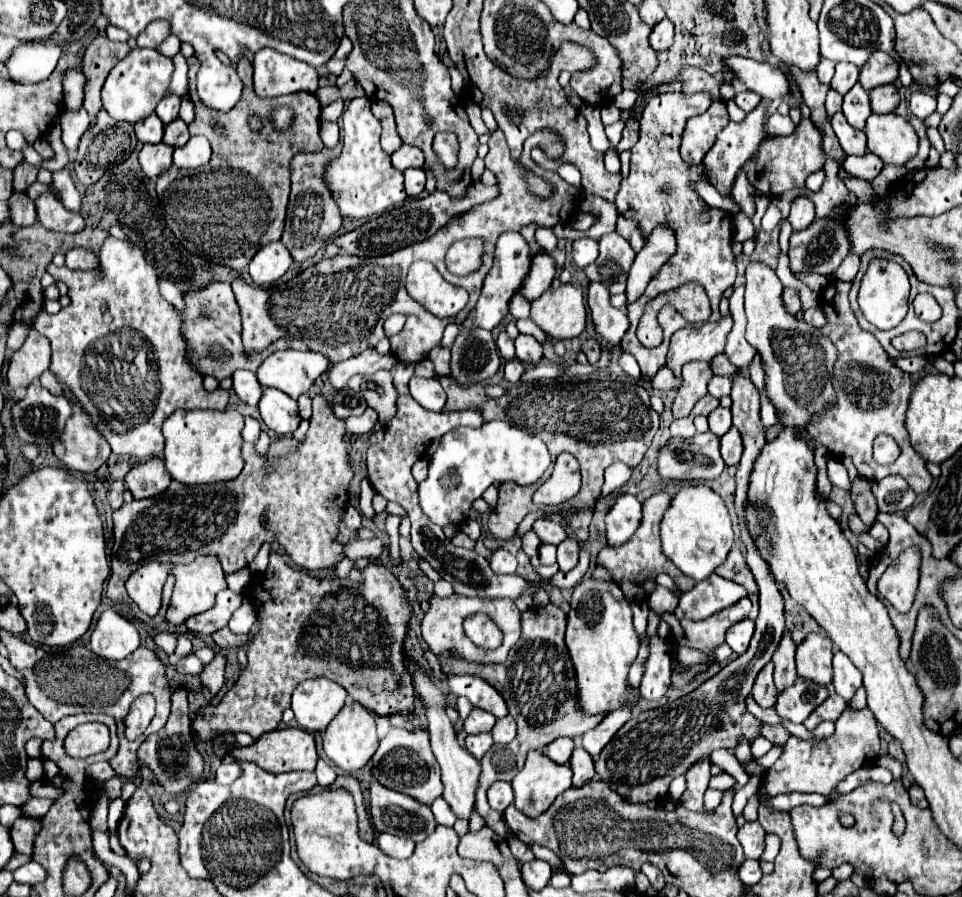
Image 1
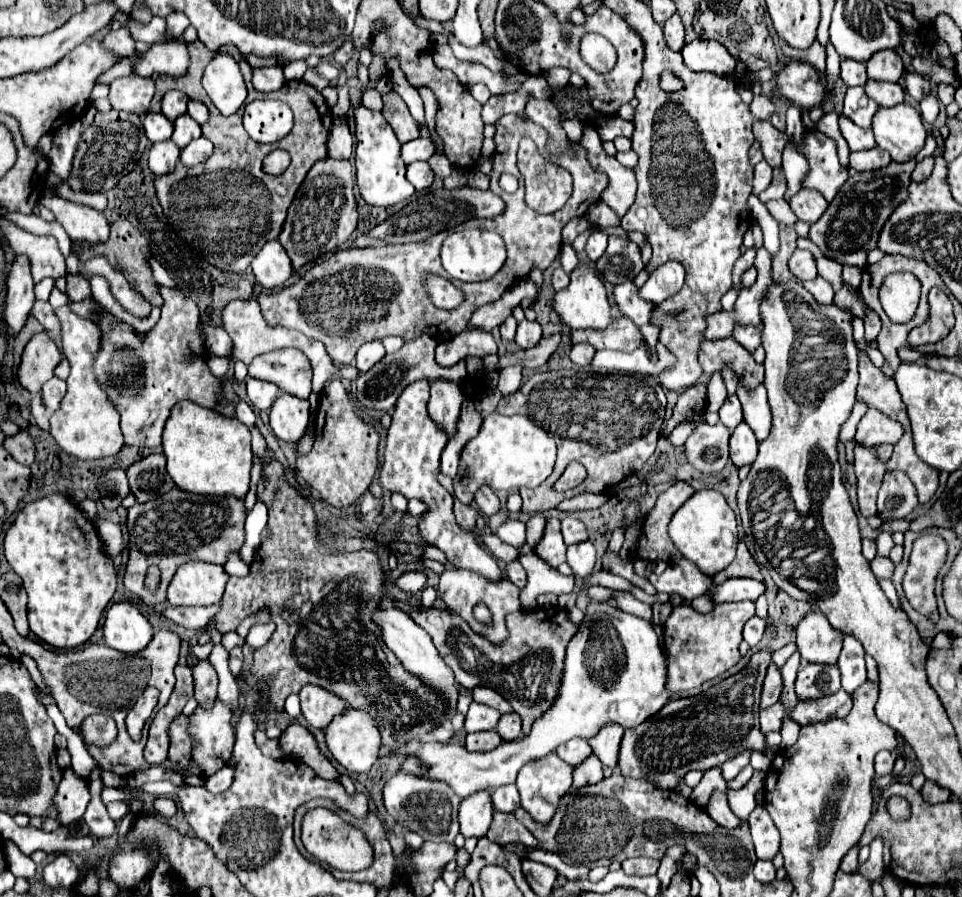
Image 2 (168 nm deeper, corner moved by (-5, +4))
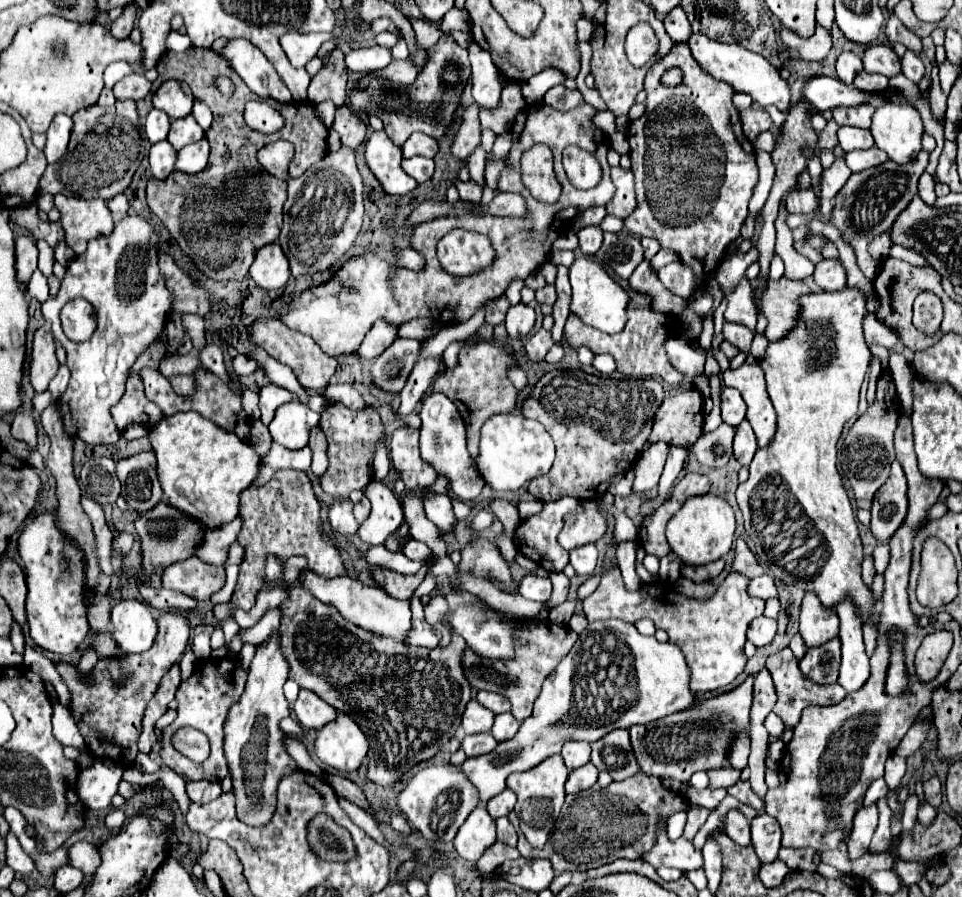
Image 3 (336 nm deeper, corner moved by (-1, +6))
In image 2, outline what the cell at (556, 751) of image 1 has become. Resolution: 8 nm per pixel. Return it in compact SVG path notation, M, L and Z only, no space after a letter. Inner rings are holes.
M570 739L568 743L560 745L556 749L556 753L558 753L560 759L564 759L566 763L570 763L572 767L578 767L586 757L592 755L592 749L590 749L590 745L588 745L586 739Z

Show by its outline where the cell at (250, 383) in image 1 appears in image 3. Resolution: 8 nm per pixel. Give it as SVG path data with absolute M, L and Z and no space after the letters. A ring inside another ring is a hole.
M264 385L264 387L260 387L258 397L260 397L260 399L258 399L258 407L260 407L260 411L262 411L260 421L262 421L264 425L270 423L270 419L274 417L276 407L280 407L282 403L292 401L292 393L286 391L286 389L282 389L282 387L278 387L278 385Z

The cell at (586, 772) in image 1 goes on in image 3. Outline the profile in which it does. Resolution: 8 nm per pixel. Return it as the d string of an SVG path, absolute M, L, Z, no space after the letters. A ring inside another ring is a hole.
M586 763L578 769L570 771L570 777L566 781L566 793L576 793L582 789L590 789L598 779L598 769L592 763Z

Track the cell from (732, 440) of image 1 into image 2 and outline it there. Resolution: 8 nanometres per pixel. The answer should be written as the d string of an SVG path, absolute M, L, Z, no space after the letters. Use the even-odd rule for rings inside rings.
M742 421L730 437L730 459L736 467L752 465L758 455L758 441L754 437L754 431Z

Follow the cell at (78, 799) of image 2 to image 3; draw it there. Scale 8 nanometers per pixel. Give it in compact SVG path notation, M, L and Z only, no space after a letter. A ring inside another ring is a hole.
M96 759L88 771L80 771L76 781L78 799L86 809L110 809L112 797L122 779L122 767L108 759Z

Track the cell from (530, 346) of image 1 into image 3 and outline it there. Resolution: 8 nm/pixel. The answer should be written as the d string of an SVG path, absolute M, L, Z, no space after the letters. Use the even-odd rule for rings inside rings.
M514 305L508 309L508 315L506 315L506 329L508 329L508 335L512 339L522 339L522 337L528 337L532 327L534 327L534 309L528 307L528 305Z

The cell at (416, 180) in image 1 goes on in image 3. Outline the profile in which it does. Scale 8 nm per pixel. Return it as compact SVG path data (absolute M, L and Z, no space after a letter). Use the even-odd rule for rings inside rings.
M410 157L410 159L402 159L402 169L416 183L426 183L434 173L434 161L426 157Z

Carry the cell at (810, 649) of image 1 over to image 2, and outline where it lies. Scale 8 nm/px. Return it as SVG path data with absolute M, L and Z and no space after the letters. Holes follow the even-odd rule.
M810 611L796 629L796 647L804 661L834 665L842 649L842 633L838 633L822 613Z

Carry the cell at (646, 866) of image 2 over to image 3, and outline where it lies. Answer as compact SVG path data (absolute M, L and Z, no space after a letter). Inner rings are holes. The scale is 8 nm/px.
M664 821L660 823L656 845L642 859L648 861L654 869L676 867L682 871L692 871L692 869L702 867L702 853L698 849L694 849L694 845L690 841L686 841L684 837L680 837L678 841L668 841Z

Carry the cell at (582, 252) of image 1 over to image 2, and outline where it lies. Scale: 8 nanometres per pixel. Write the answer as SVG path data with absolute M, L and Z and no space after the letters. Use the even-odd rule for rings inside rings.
M602 229L594 231L594 233L588 237L586 253L588 253L588 257L590 257L592 261L598 261L598 259L602 257L602 253L604 253L604 249L606 249L606 239L608 239L608 235L606 235L606 231L602 231Z

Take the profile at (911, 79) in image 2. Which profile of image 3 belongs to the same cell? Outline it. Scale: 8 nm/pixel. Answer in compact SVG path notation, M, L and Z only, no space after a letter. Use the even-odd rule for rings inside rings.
M906 51L904 57L902 57L902 73L910 81L918 83L924 77L924 61L922 61L922 57L912 53L912 51Z

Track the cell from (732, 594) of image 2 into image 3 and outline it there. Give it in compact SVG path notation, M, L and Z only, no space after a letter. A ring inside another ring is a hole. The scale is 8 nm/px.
M762 575L762 577L756 577L748 583L746 587L748 595L752 597L760 597L760 599L770 599L770 597L776 597L776 585L774 585L774 577L770 575Z

